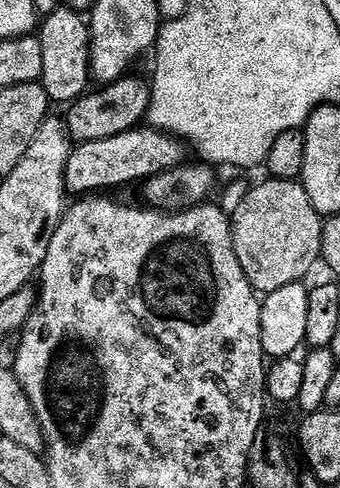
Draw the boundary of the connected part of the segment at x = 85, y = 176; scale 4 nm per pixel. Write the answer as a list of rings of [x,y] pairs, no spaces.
[[[151,126],[132,128],[128,132],[114,134],[114,138],[77,143],[68,159],[64,186],[71,195],[73,192],[73,197],[83,198],[89,194],[107,193],[107,188],[120,188],[135,180],[147,182],[151,176],[185,163],[188,151],[190,150],[185,141]]]

